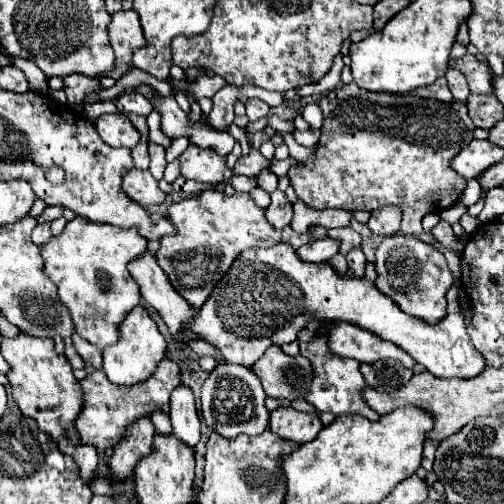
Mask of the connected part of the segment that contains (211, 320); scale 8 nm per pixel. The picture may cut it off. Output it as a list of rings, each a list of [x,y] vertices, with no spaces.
[[[287,244],[245,250],[201,306],[193,330],[203,340],[215,344],[227,362],[251,368],[269,346],[297,340],[297,332],[311,318],[353,322],[397,344],[437,378],[473,378],[485,370],[485,360],[467,336],[463,314],[447,314],[441,322],[427,324],[421,318],[401,312],[369,280],[339,276],[325,264],[301,262],[297,252]]]

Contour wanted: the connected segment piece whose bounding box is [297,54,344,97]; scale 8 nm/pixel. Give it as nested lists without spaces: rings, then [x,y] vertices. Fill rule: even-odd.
[[[338,54],[335,57],[331,70],[321,79],[321,81],[298,88],[298,95],[302,97],[310,97],[335,89],[341,83],[341,73],[344,67],[344,63],[341,58],[341,54]]]

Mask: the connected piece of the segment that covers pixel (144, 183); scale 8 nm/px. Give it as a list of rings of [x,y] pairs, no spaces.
[[[129,170],[123,178],[123,190],[129,194],[131,200],[135,200],[141,206],[163,204],[167,198],[167,194],[159,190],[157,180],[151,176],[149,170]]]

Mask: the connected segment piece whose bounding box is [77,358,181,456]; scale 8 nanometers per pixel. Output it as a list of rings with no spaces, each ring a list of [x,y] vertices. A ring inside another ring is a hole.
[[[163,358],[157,366],[157,372],[153,378],[149,378],[143,384],[125,388],[125,386],[113,386],[103,370],[93,370],[85,380],[81,380],[81,388],[85,392],[85,406],[77,418],[77,430],[81,434],[83,444],[93,444],[99,448],[99,454],[103,456],[105,448],[115,446],[127,432],[127,428],[137,422],[139,418],[149,418],[155,410],[169,412],[169,396],[171,392],[181,386],[181,368],[177,362]]]

